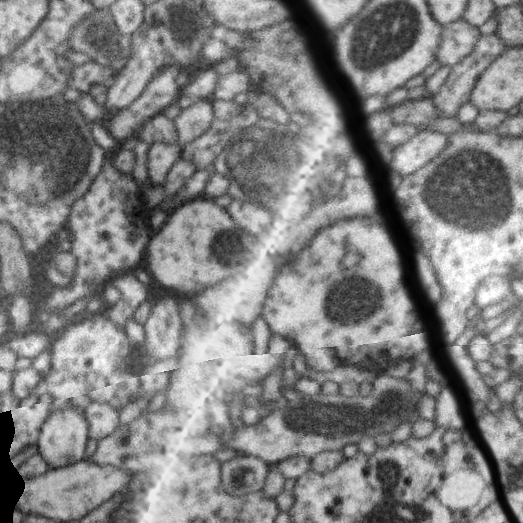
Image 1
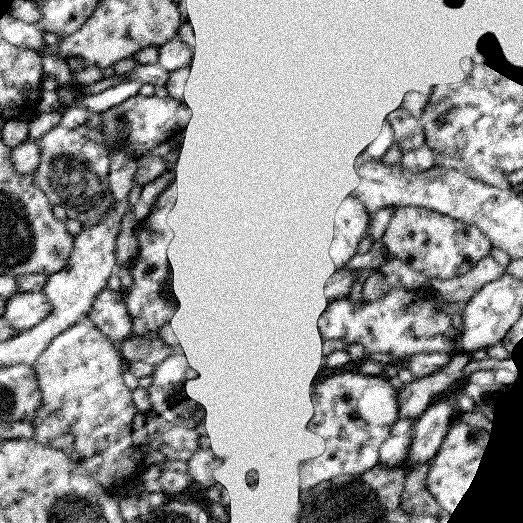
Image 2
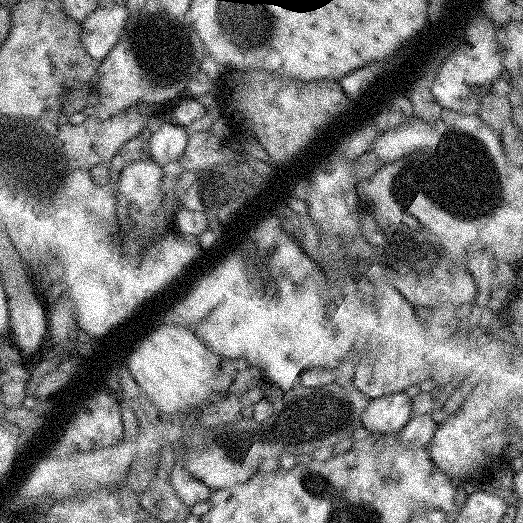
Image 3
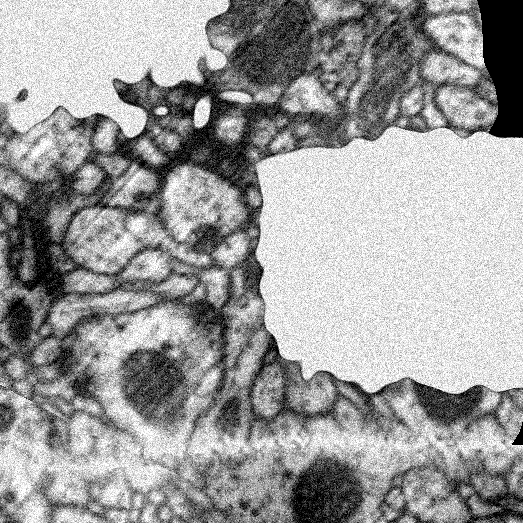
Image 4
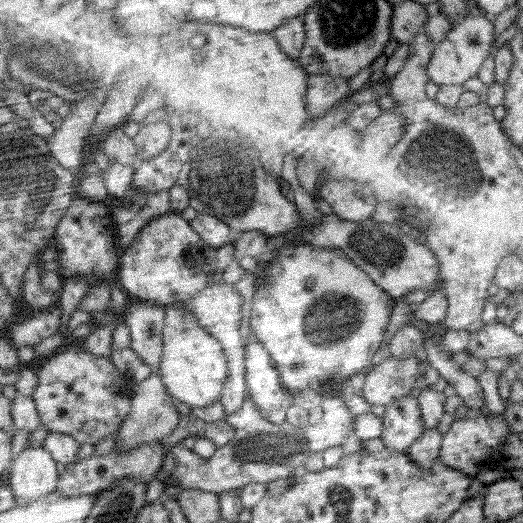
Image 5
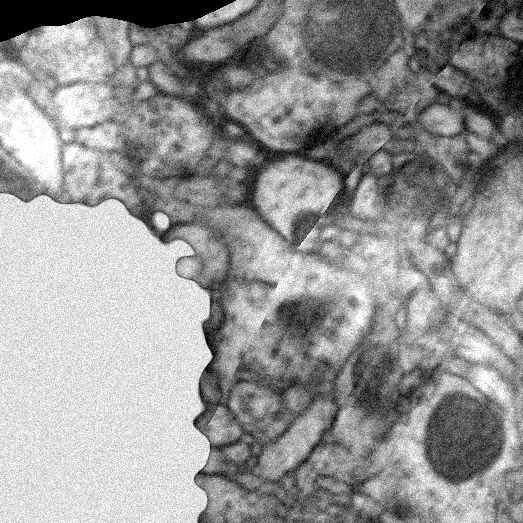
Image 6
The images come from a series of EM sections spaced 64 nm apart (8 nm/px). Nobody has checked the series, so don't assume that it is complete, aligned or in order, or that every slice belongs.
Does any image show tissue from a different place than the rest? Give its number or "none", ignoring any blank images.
none

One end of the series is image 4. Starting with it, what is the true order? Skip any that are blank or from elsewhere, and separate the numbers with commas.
4, 5, 1, 6, 3, 2

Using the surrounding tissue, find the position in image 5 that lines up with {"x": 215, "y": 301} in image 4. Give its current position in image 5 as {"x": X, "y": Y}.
{"x": 262, "y": 252}

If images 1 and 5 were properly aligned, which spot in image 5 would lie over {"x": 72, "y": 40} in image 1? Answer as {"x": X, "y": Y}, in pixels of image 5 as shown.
{"x": 21, "y": 69}

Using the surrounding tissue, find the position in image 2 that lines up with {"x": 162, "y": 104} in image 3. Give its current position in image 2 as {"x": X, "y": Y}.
{"x": 191, "y": 501}

